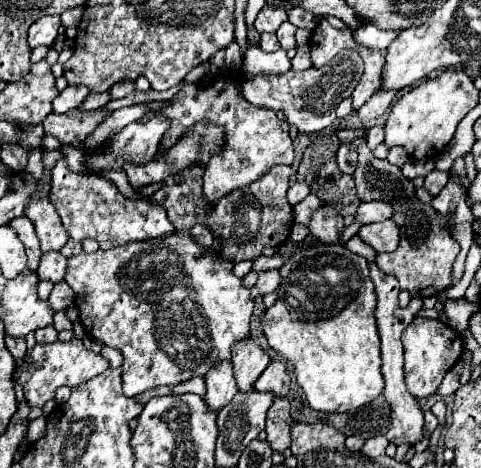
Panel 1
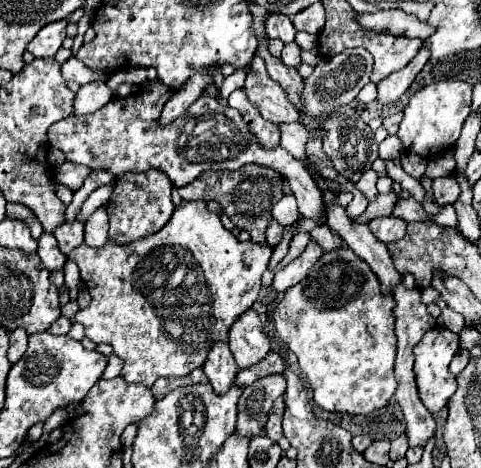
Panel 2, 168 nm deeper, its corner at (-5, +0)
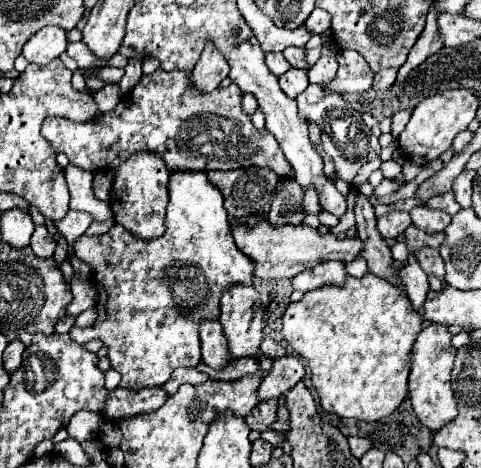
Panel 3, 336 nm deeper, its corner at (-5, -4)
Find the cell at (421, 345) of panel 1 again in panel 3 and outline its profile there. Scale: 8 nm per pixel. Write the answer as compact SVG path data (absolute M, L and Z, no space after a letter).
M427 325L415 339L411 353L411 373L409 373L409 399L419 417L419 421L437 431L443 423L449 423L457 415L455 395L451 391L451 371L455 361L455 347L451 345L451 333L445 325Z

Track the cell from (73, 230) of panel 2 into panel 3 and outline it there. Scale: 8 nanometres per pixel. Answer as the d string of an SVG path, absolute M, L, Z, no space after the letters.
M111 217L109 221L93 222L85 232L85 235L87 236L102 235L106 233L114 224L115 220L113 217Z

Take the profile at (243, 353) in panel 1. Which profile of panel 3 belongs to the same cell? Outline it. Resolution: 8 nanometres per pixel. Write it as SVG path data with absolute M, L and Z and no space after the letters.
M231 287L221 297L221 317L229 353L233 359L255 357L263 341L263 307L253 287Z

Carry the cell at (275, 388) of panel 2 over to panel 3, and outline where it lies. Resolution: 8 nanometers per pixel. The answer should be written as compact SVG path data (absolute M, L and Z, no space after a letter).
M285 355L283 359L273 361L271 371L263 377L263 381L259 385L259 391L257 391L259 403L285 395L303 375L305 375L305 367L293 355Z

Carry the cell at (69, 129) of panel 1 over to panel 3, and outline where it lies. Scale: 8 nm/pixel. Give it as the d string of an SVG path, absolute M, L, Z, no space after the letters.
M157 69L153 75L143 75L135 89L125 95L115 109L103 113L97 121L87 123L75 123L69 119L47 119L41 127L43 137L53 145L57 153L65 153L71 161L71 165L97 173L97 171L109 171L125 163L131 155L137 153L157 153L167 169L173 171L231 171L231 169L243 169L243 167L267 167L275 171L275 175L283 181L291 179L293 171L287 159L283 157L283 151L279 151L277 139L267 131L257 131L251 119L243 113L239 103L239 87L229 85L227 89L215 89L211 93L199 93L189 83L187 71L161 71Z

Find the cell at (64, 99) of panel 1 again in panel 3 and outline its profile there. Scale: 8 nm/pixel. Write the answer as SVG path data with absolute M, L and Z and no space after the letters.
M105 85L103 89L93 91L93 99L95 99L97 109L99 109L101 113L111 111L111 109L119 103L119 99L121 99L121 95L119 95L119 85Z

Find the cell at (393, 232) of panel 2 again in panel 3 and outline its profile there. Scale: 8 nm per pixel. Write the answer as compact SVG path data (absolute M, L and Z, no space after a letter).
M389 211L377 219L377 229L383 239L397 239L411 225L411 217L405 211Z

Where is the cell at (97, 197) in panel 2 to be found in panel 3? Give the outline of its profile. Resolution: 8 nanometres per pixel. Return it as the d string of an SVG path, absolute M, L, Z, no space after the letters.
M73 209L65 215L63 221L57 221L57 223L55 223L55 227L59 229L59 233L65 235L67 243L69 243L69 257L67 257L69 263L71 263L73 253L75 253L75 251L73 251L73 243L87 231L87 227L89 227L91 223L93 223L93 219L91 219L89 213L73 211Z

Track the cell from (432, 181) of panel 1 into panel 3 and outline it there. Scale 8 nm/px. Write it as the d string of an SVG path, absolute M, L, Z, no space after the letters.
M453 191L431 197L431 199L427 201L427 207L431 207L431 209L439 209L439 211L445 211L445 213L449 213L449 215L455 215L455 213L461 209L459 203L455 201L455 193L453 193Z

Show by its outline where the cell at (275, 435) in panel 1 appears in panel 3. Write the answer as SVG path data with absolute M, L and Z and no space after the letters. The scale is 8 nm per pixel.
M269 399L267 403L259 403L251 415L245 417L249 429L255 429L259 433L263 431L271 431L273 429L273 423L277 421L277 405L279 401L277 399Z

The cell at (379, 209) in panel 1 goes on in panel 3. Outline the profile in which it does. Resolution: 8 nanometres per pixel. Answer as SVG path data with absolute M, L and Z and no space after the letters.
M419 205L419 207L411 209L409 215L411 215L413 225L419 227L421 231L427 231L427 233L439 233L451 221L451 215L447 215L443 211L433 211L433 209L425 207L425 205Z

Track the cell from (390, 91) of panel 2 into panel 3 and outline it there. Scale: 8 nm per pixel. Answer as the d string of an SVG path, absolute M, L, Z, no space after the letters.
M431 7L429 15L427 15L427 25L425 25L421 37L417 39L417 43L413 45L413 49L411 49L405 65L397 73L397 83L403 83L415 67L419 67L429 55L437 53L443 47L443 41L441 41L439 33L437 33L437 27L435 27L435 15L439 15L439 11Z

